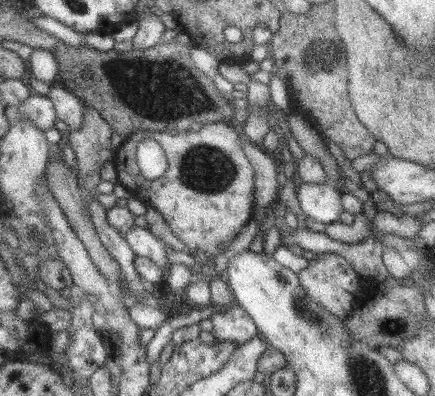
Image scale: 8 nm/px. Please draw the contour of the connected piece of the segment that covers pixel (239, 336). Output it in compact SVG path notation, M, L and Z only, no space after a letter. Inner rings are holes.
M237 304L227 308L225 312L215 313L211 319L215 329L213 333L217 340L239 346L257 337L258 329L253 318Z

